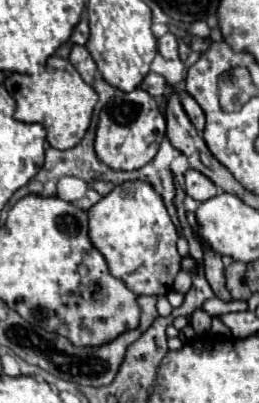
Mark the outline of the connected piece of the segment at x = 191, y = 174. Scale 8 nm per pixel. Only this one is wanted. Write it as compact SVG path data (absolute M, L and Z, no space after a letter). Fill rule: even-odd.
M189 169L185 173L185 191L189 197L193 197L199 203L203 203L203 201L207 201L219 193L217 187L213 185L213 181L195 169Z

